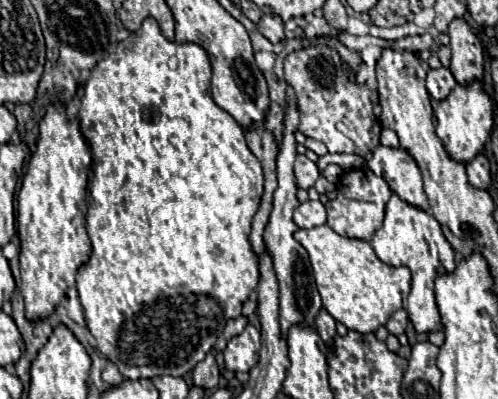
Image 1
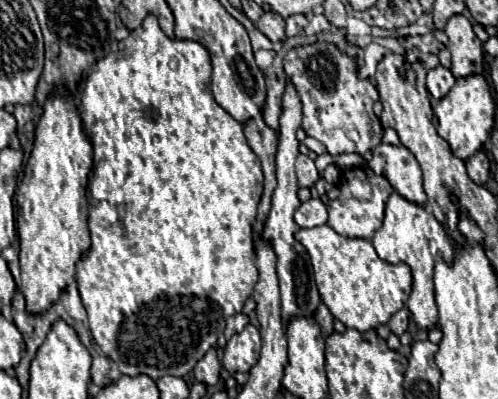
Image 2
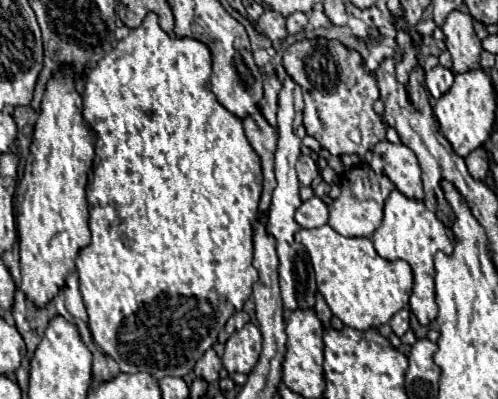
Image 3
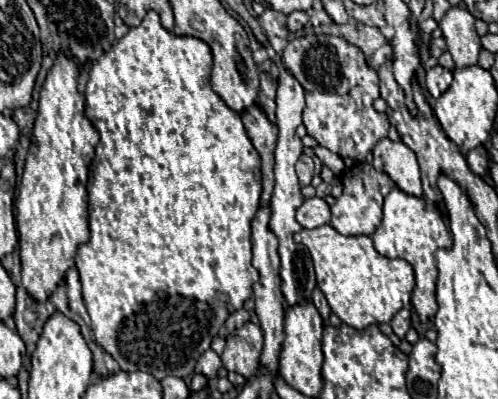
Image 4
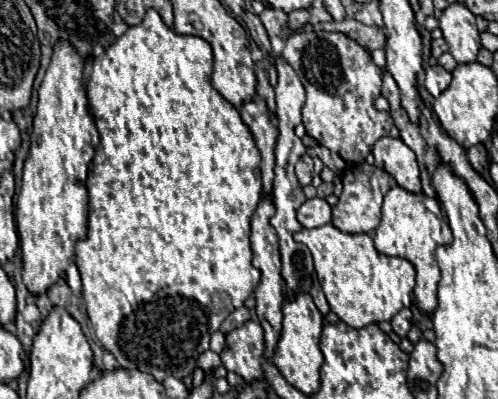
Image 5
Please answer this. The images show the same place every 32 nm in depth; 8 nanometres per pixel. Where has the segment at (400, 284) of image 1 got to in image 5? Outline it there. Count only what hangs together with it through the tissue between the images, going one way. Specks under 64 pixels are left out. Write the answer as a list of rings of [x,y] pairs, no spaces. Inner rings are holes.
[[[326,224],[320,228],[304,228],[296,232],[294,240],[310,248],[314,270],[330,310],[348,326],[358,330],[368,324],[388,322],[396,312],[412,305],[416,276],[414,266],[404,258],[390,258],[380,254],[368,234],[342,234],[332,224]]]

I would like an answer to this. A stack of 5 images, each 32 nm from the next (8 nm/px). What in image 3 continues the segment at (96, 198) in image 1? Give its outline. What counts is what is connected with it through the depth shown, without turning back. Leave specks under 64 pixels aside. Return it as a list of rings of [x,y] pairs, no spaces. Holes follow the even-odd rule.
[[[148,12],[144,22],[130,30],[130,34],[116,44],[116,48],[106,54],[90,72],[84,86],[84,106],[82,116],[86,124],[96,134],[96,156],[90,175],[86,194],[89,210],[89,228],[92,232],[92,242],[80,250],[76,258],[76,272],[80,282],[82,300],[88,312],[88,326],[94,336],[94,342],[102,348],[106,356],[118,362],[120,372],[136,374],[146,372],[156,380],[164,376],[186,376],[192,372],[194,364],[202,358],[202,354],[214,346],[218,332],[224,328],[226,320],[240,312],[244,302],[252,294],[252,286],[258,280],[258,271],[252,264],[252,222],[256,220],[258,202],[262,194],[262,174],[260,174],[260,158],[248,144],[244,136],[242,122],[236,120],[210,90],[210,74],[212,60],[210,50],[192,38],[172,38],[158,26],[158,16]]]

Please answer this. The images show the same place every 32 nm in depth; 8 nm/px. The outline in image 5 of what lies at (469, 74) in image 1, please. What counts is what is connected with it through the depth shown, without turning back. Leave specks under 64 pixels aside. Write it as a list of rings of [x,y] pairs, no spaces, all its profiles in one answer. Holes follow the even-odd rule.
[[[456,2],[442,12],[442,18],[438,22],[456,64],[476,62],[480,50],[480,34],[476,30],[472,12],[468,12],[464,4]]]

